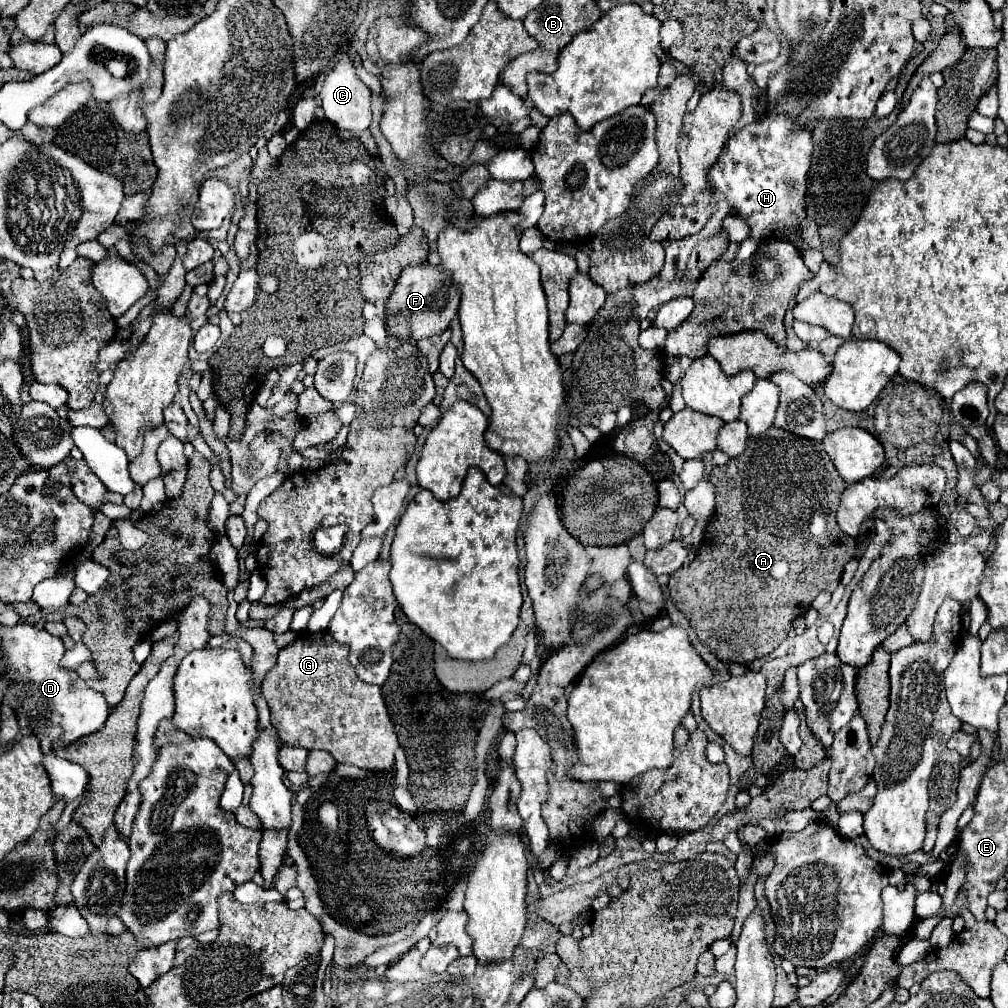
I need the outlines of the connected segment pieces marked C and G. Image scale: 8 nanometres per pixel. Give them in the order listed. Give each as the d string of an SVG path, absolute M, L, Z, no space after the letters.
M352 58L342 60L342 62L336 62L336 66L326 74L326 80L324 80L322 90L320 90L320 100L322 100L322 108L324 108L326 118L332 124L336 124L340 130L350 130L350 132L368 130L368 126L372 122L370 98L372 98L372 92L358 78L356 66L354 66L354 60Z
M322 630L320 634L298 636L290 646L282 648L278 652L276 666L266 674L262 682L262 694L272 712L270 722L278 730L278 736L286 746L328 750L336 762L352 764L364 770L390 770L394 766L394 754L400 744L386 710L382 690L358 678L358 674L350 666L348 652L348 646L334 642L334 638L330 638L326 630Z

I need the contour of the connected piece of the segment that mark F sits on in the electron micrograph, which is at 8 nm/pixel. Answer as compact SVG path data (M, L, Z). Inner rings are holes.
M428 262L418 266L408 266L396 280L394 292L388 300L386 308L388 332L398 338L414 338L414 340L442 334L448 328L450 320L458 314L458 304L460 304L460 290L452 274Z

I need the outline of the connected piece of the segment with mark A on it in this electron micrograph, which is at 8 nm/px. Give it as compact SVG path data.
M772 426L770 430L766 430L764 434L760 434L756 438L748 438L746 450L738 458L732 458L728 464L714 466L712 472L708 474L708 480L712 482L712 486L716 490L716 512L714 512L714 516L710 518L710 522L706 526L704 538L702 538L702 542L698 546L698 556L686 568L680 568L670 576L668 590L670 590L670 598L676 604L676 608L682 610L682 614L688 618L690 626L694 628L700 644L704 644L718 660L722 660L726 664L736 662L736 664L748 666L754 660L758 660L762 656L768 656L770 652L774 652L782 644L782 640L786 638L788 630L792 628L792 620L798 618L806 608L812 606L812 602L818 596L818 592L822 592L822 590L832 592L840 584L844 564L856 552L856 540L852 538L852 550L850 550L850 536L842 534L842 530L840 530L840 526L836 522L836 510L838 510L842 490L846 488L846 482L836 472L836 468L834 468L830 456L826 454L822 442L806 440L802 436L790 434L790 432L780 430L776 426Z

